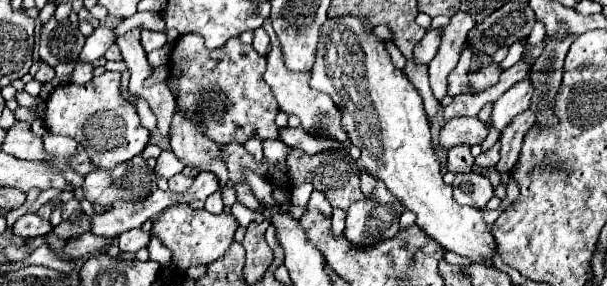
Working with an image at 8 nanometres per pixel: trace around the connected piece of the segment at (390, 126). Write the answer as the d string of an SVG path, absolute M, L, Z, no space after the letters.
M352 16L326 20L316 62L310 86L326 92L338 104L350 142L362 150L362 166L382 180L406 210L418 216L416 224L420 230L444 250L464 256L472 264L492 262L494 268L498 246L482 218L482 210L464 208L454 202L452 186L442 182L440 164L430 144L430 126L422 98L404 72L392 66L384 42L372 36L372 28Z

